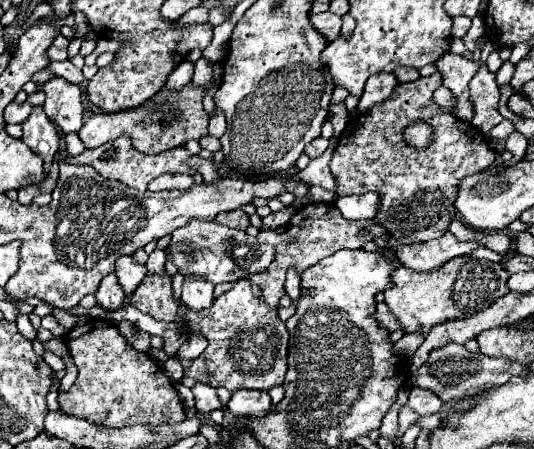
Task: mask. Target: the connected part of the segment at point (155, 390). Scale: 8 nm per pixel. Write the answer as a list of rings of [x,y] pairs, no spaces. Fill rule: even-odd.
[[[101,318],[89,320],[81,326],[71,328],[65,334],[65,340],[67,340],[67,350],[79,368],[79,376],[75,384],[71,386],[71,390],[59,394],[59,404],[63,412],[77,416],[77,418],[85,418],[93,424],[101,424],[105,428],[125,428],[133,424],[149,424],[149,426],[155,424],[157,426],[157,424],[177,424],[177,420],[185,420],[181,398],[175,386],[171,384],[171,380],[165,376],[163,366],[151,360],[151,356],[131,348],[125,342],[125,338],[119,334],[119,330],[115,328],[115,324],[101,320]]]

